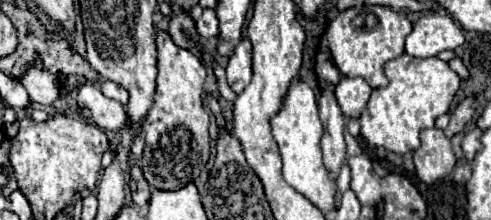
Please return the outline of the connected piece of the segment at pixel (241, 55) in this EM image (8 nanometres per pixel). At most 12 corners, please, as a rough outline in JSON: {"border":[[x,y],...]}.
{"border":[[242,38],[226,66],[228,84],[236,94],[252,78],[252,44]]}

